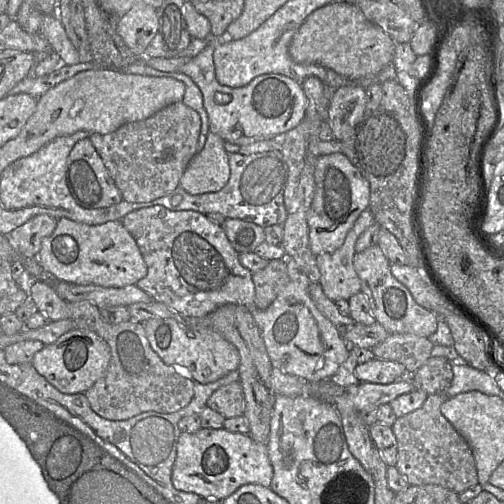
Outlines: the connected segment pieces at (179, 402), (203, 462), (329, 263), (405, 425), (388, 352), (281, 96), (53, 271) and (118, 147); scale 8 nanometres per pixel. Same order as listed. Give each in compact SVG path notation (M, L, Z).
M89 301L69 303L71 319L75 327L92 331L106 341L110 347L110 362L105 374L84 392L92 410L108 420L126 420L142 412L177 412L186 407L193 398L195 382L178 368L165 364L151 348L141 322L128 321L109 324L101 316L100 309Z
M201 428L192 433L181 433L177 444L177 455L173 466L172 484L180 491L190 492L205 499L223 500L246 484L269 487L273 467L266 444L256 442L249 434L230 432L225 428Z
M368 207L361 212L341 247L332 253L325 252L316 256L321 275L319 282L330 300L349 300L361 291L361 281L353 263L355 244L358 237L374 222L376 221Z
M428 395L422 407L395 420L396 467L410 485L435 484L460 494L478 483L478 474L469 444L441 413L441 404L448 398Z
M411 333L389 334L381 343L373 346L374 358L398 362L412 375L429 358L434 345L428 337Z
M210 37L203 50L191 57L179 70L188 75L202 92L209 131L224 141L242 146L270 139L297 126L305 117L308 102L301 82L285 75L268 73L255 77L242 87L220 84L215 76L213 61L213 52L219 39L224 38Z
M59 218L51 235L44 238L37 259L58 282L121 288L137 285L147 275L147 265L140 249L121 221L87 225L69 218Z
M178 101L165 106L145 120L126 123L109 134L94 133L88 138L121 192L123 200L140 203L161 198L180 186L180 179L184 171L198 152L200 131L201 118L198 112L184 104L183 101Z

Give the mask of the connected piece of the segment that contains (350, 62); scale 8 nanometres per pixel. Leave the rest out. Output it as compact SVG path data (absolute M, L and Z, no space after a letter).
M344 1L329 3L310 13L288 46L288 53L295 62L319 64L344 78L376 76L386 65L393 63L394 52L395 41L381 27L368 20L355 4Z

